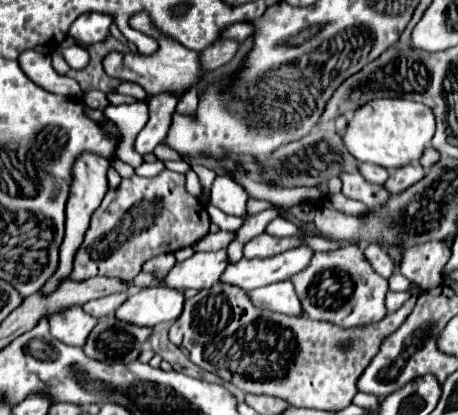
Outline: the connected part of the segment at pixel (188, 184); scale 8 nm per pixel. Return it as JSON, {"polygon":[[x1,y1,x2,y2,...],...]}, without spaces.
{"polygon":[[189,170,187,174,185,174,185,188,187,188,187,192,191,192,193,196,197,196,199,198,199,194,201,194,201,186,199,186,199,178,197,178,197,174,193,172,193,170]]}

